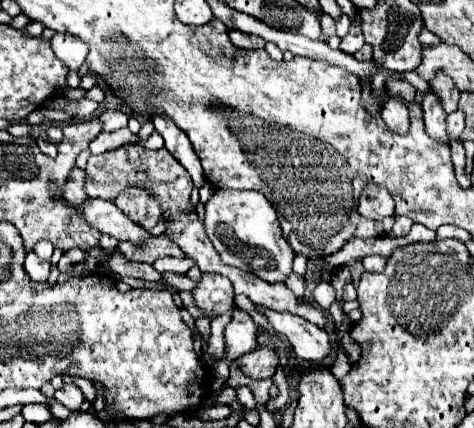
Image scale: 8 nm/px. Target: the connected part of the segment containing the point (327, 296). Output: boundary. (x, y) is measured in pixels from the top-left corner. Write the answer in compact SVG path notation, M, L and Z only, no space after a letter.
M322 280L322 282L316 286L316 290L314 290L314 300L316 300L322 308L328 310L328 308L336 302L336 290L334 290L332 282Z

